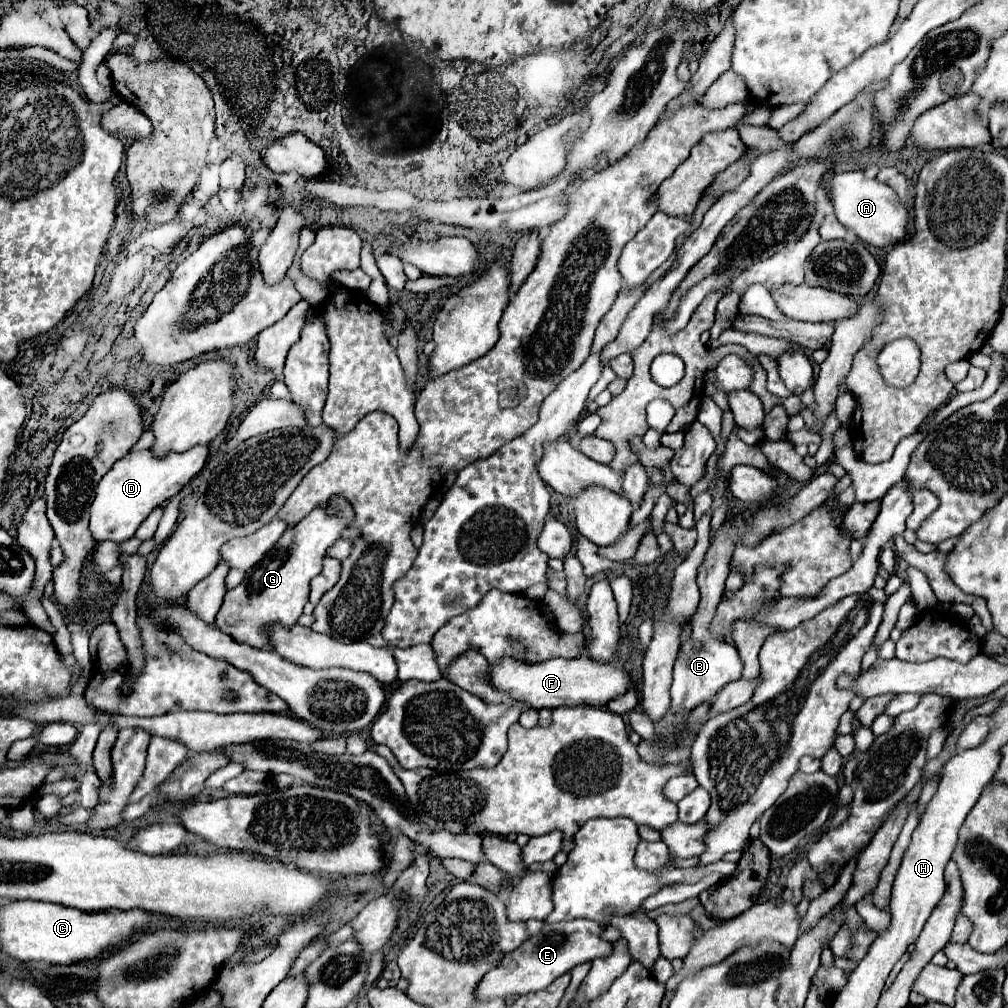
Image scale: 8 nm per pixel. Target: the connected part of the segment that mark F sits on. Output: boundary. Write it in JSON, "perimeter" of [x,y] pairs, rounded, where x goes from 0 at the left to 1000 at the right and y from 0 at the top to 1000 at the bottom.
{"perimeter":[[[581,649],[562,655],[546,653],[534,659],[522,659],[506,653],[498,653],[494,659],[486,661],[486,679],[496,687],[506,688],[510,694],[524,696],[528,702],[554,702],[554,700],[599,700],[609,690],[615,690],[625,681],[625,671],[619,663],[605,663],[603,659],[589,659]]]}

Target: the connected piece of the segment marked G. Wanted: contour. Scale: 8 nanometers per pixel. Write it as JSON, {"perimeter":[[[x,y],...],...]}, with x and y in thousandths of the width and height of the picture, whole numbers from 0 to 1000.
{"perimeter":[[[331,492],[327,496],[327,504],[331,506],[331,510],[317,502],[312,504],[294,522],[286,524],[274,538],[274,542],[266,548],[266,552],[260,554],[252,563],[248,563],[234,583],[224,587],[222,599],[214,611],[214,621],[220,627],[252,643],[266,643],[266,635],[260,629],[260,623],[264,619],[280,617],[282,621],[288,621],[298,613],[300,603],[306,597],[308,575],[317,569],[325,544],[339,532],[339,528],[351,516],[351,506],[343,498],[343,494]]]}

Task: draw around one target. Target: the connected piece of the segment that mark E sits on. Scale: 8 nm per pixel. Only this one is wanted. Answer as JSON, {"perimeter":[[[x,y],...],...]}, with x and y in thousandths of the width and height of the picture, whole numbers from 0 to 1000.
{"perimeter":[[[571,911],[552,917],[540,917],[536,927],[524,931],[516,940],[506,944],[498,950],[494,960],[486,962],[478,976],[474,976],[476,990],[502,990],[506,986],[524,986],[532,982],[540,982],[546,978],[554,968],[562,966],[573,956],[587,954],[591,950],[605,948],[609,944],[609,935],[597,931],[597,919],[583,911]]]}

